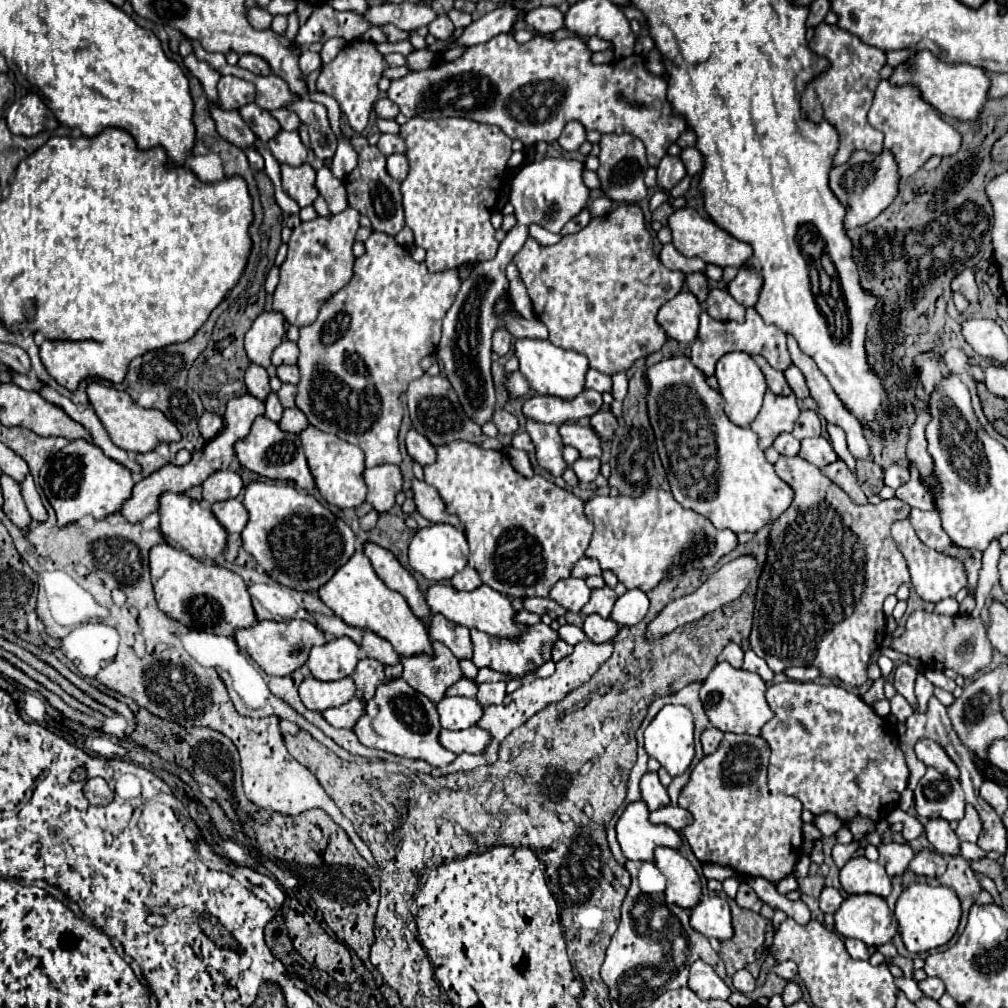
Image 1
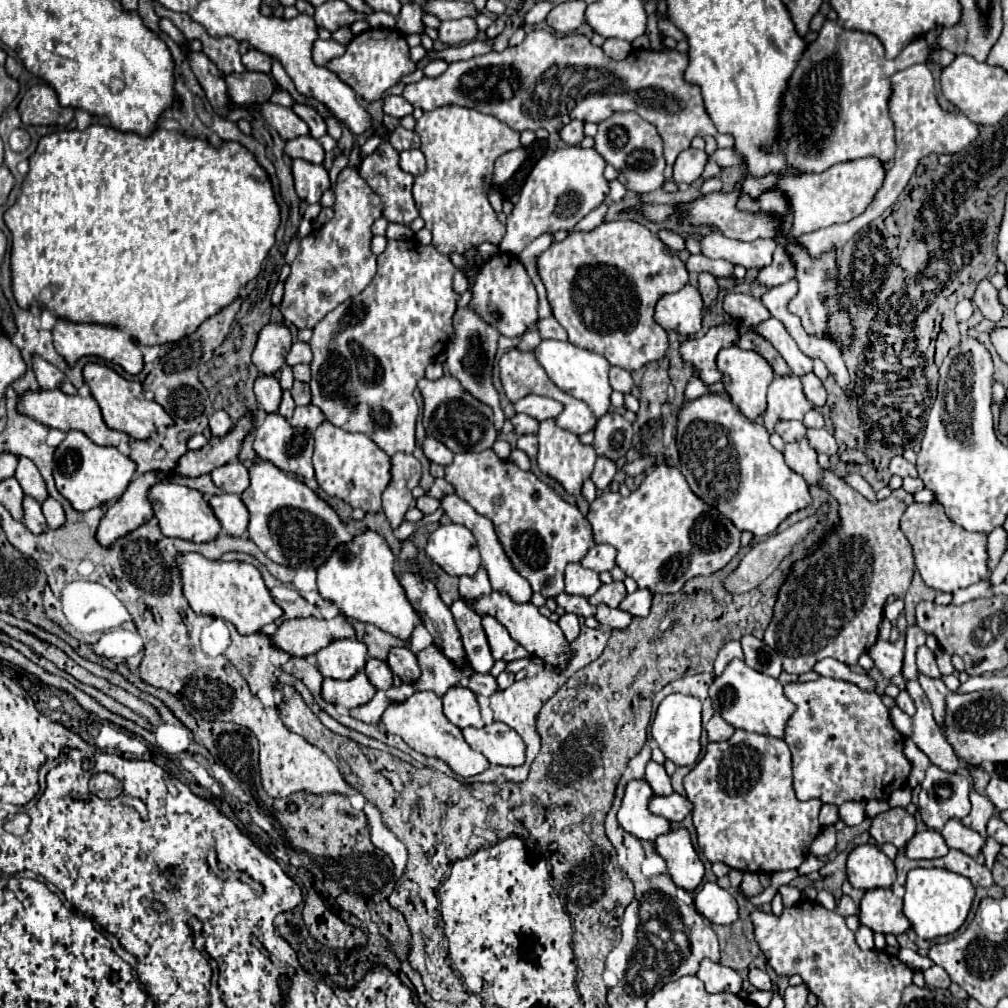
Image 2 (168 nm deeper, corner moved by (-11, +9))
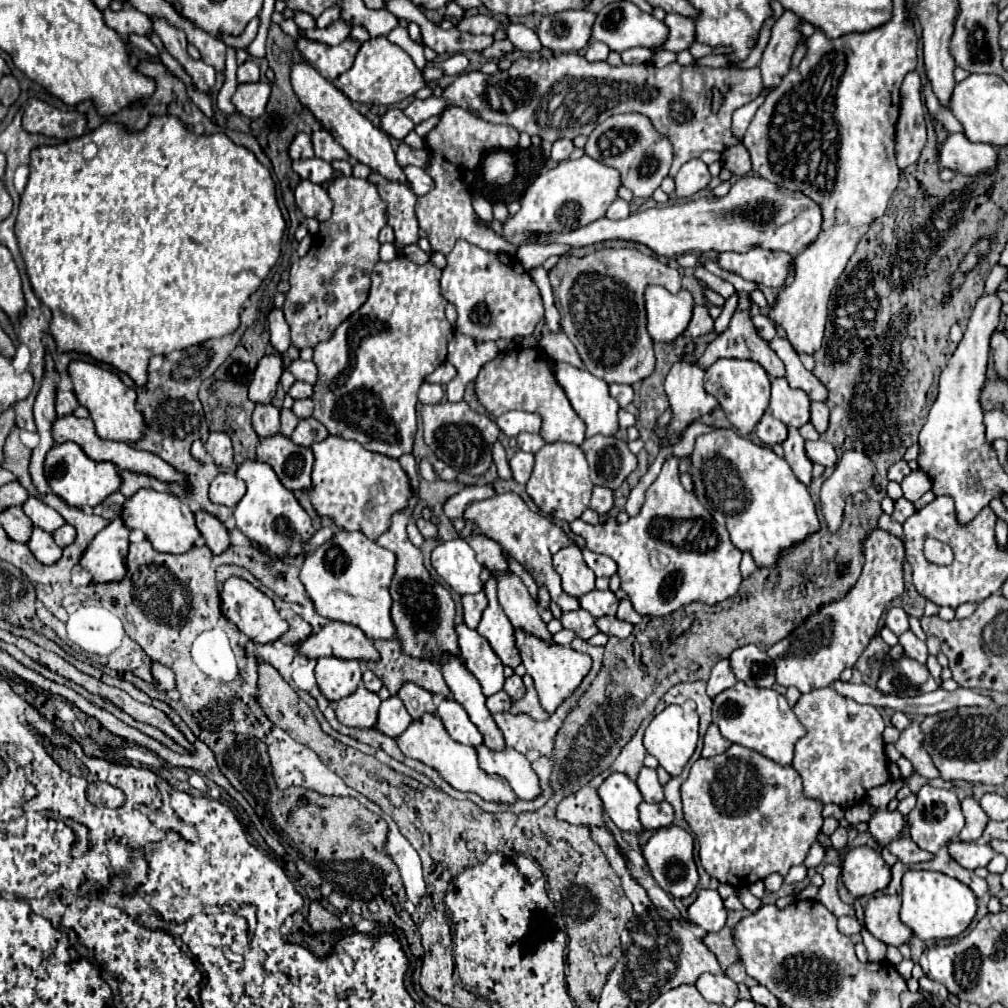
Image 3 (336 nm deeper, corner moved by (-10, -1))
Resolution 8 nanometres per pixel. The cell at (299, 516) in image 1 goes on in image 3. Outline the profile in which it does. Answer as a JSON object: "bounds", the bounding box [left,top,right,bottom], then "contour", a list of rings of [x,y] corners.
{"bounds":[233,460,315,554],"contour":[[[245,460],[237,468],[237,478],[243,478],[247,484],[247,492],[239,500],[233,512],[237,528],[247,538],[253,538],[253,542],[261,542],[261,546],[269,546],[273,554],[301,554],[303,542],[315,534],[315,528],[311,526],[311,518],[301,508],[293,492],[279,482],[275,470],[265,462]]]}

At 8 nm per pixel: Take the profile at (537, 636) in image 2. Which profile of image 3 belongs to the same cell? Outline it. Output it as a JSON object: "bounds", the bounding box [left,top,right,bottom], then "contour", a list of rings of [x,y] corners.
{"bounds":[517,630,591,714],"contour":[[[517,630],[517,648],[523,658],[523,666],[527,668],[527,674],[533,678],[533,686],[537,690],[541,708],[547,714],[553,714],[581,684],[581,680],[591,670],[591,656],[579,654],[569,646],[547,646],[539,638],[533,638],[531,634],[525,634],[523,630]]]}

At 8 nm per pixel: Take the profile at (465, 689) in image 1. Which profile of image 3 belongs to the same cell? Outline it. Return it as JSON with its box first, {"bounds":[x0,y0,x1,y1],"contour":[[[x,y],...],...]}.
{"bounds":[487,692,511,714],"contour":[[[497,692],[497,694],[493,694],[493,696],[489,696],[487,698],[487,708],[491,710],[491,714],[495,714],[495,712],[505,712],[505,710],[509,710],[511,708],[511,698],[509,698],[509,694],[507,692]]]}

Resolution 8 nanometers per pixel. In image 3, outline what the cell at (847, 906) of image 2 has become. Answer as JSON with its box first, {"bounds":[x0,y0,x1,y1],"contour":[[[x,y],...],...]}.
{"bounds":[839,916,861,936],"contour":[[[849,916],[839,918],[839,932],[843,932],[845,936],[853,936],[859,930],[861,930],[861,924],[855,918],[849,918]]]}

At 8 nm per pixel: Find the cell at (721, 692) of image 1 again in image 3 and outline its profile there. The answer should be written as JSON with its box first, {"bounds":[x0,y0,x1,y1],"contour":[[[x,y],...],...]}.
{"bounds":[713,682,807,766],"contour":[[[743,682],[713,698],[713,722],[729,742],[751,748],[781,766],[793,762],[795,742],[807,734],[783,694],[771,688],[749,688]]]}

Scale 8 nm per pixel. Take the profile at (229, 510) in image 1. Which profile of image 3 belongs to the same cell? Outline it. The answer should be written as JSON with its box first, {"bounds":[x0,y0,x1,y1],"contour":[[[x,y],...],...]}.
{"bounds":[195,508,231,554],"contour":[[[197,508],[195,510],[195,524],[197,524],[197,530],[201,532],[207,548],[213,554],[221,554],[221,552],[225,552],[229,548],[231,536],[229,536],[225,524],[217,516]]]}

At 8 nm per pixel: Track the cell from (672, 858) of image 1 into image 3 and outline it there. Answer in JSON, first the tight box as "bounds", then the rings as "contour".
{"bounds":[643,824,699,898],"contour":[[[671,824],[667,828],[655,830],[653,836],[647,840],[647,844],[643,846],[643,856],[649,864],[649,870],[655,882],[663,890],[667,890],[671,896],[687,898],[695,890],[699,882],[699,874],[697,874],[697,866],[693,860],[693,836],[685,828]]]}

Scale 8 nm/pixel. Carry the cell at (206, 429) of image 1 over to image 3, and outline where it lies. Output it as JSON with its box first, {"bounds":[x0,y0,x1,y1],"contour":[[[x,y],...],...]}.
{"bounds":[205,432,235,468],"contour":[[[211,432],[209,440],[205,442],[205,450],[213,456],[217,466],[223,466],[223,468],[233,468],[235,466],[233,464],[233,446],[231,446],[227,434]]]}

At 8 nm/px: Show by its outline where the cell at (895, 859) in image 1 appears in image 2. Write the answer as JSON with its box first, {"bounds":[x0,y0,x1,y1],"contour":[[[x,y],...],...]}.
{"bounds":[870,808,916,854],"contour":[[[890,808],[882,816],[876,816],[872,820],[870,836],[882,846],[884,842],[890,842],[898,848],[898,854],[906,852],[906,844],[916,834],[916,822],[910,814],[906,814],[904,808]]]}

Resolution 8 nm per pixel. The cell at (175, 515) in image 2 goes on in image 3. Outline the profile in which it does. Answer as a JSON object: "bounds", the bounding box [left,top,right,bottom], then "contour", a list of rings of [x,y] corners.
{"bounds":[121,490,201,554],"contour":[[[137,490],[129,500],[125,500],[125,504],[121,508],[121,520],[129,530],[141,530],[157,552],[183,554],[201,536],[201,534],[197,534],[197,526],[193,522],[191,508],[169,492]]]}

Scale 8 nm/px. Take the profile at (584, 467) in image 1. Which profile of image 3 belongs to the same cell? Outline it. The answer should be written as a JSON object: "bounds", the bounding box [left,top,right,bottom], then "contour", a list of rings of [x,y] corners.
{"bounds":[589,486,613,514],"contour":[[[595,486],[589,508],[595,510],[597,514],[607,514],[613,508],[613,492],[611,490],[605,490],[601,486]]]}

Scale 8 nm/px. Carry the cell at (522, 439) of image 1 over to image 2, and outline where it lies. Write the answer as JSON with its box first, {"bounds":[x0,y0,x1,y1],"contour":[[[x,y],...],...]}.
{"bounds":[516,434,538,460],"contour":[[[524,434],[524,436],[520,436],[516,446],[520,450],[524,450],[532,460],[536,460],[536,454],[538,454],[538,436],[536,434]]]}

